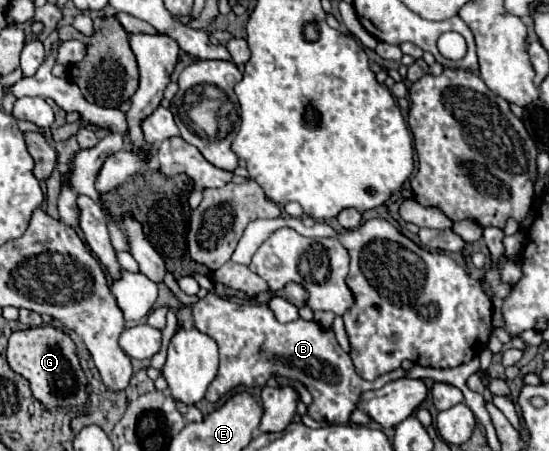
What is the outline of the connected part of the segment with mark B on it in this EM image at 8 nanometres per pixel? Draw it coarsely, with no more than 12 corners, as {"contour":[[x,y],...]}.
{"contour":[[208,293],[192,307],[220,369],[206,399],[270,377],[312,393],[314,421],[348,423],[366,389],[332,331]]}

